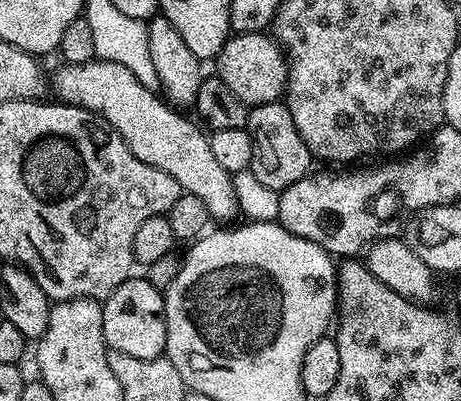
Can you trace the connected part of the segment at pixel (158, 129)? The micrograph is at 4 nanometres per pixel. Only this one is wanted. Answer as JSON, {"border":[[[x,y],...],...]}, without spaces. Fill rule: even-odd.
{"border":[[[107,59],[62,65],[54,79],[54,87],[61,102],[102,116],[121,133],[122,140],[137,159],[156,169],[164,169],[172,181],[182,186],[185,194],[200,197],[211,220],[230,219],[239,214],[231,172],[216,162],[207,132],[193,118],[185,119],[181,110],[172,109],[165,98],[136,81],[134,74],[124,69],[124,65],[116,65]]]}

